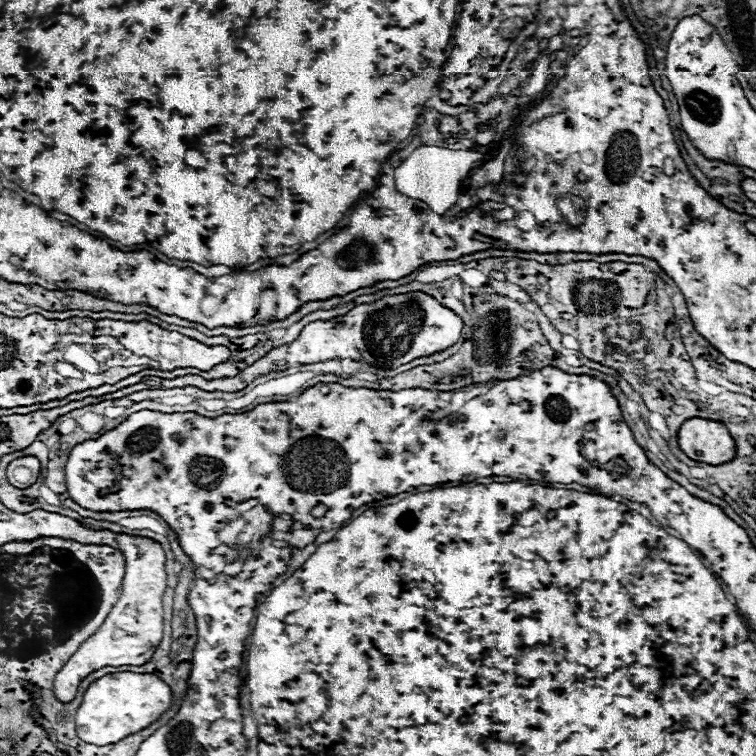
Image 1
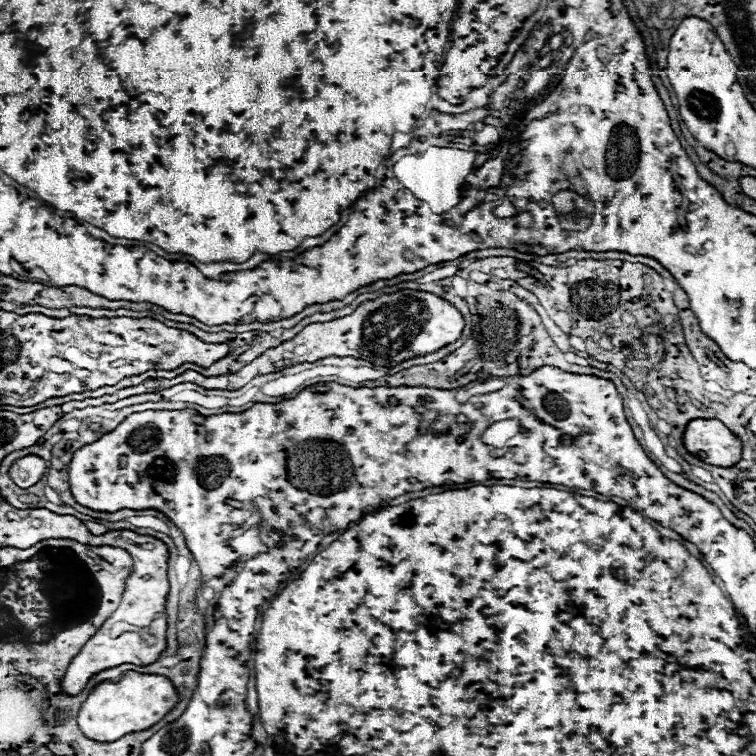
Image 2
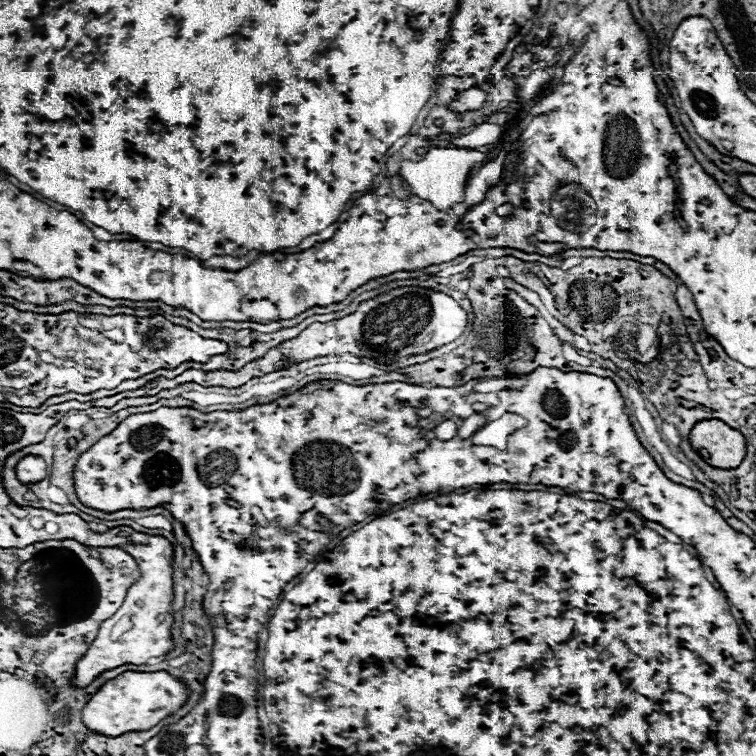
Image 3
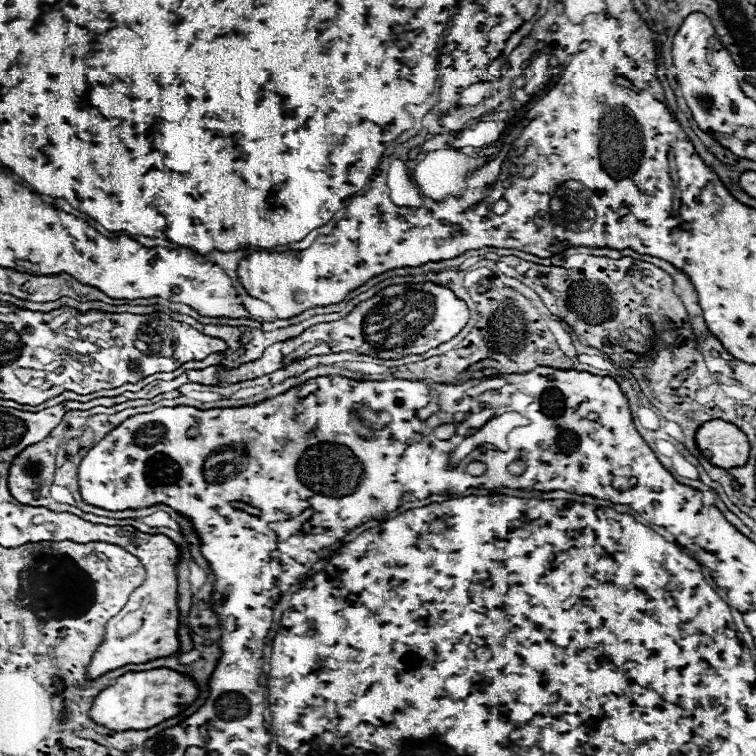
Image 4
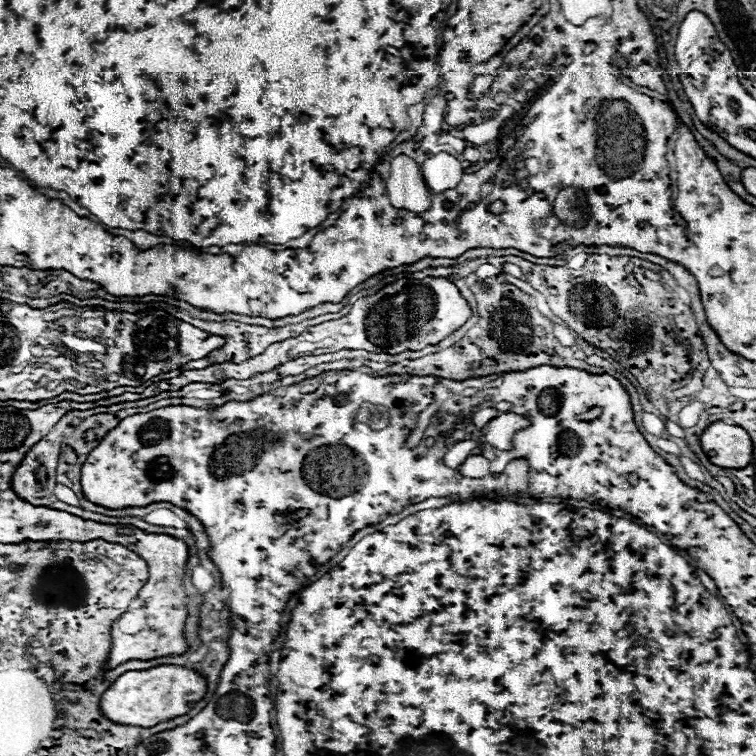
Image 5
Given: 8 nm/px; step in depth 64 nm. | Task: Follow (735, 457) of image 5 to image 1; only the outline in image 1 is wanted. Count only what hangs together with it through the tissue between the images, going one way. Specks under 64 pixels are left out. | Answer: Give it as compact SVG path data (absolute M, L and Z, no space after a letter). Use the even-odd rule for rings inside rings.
M690 418L678 432L678 444L682 452L698 462L724 464L736 456L736 442L722 422Z

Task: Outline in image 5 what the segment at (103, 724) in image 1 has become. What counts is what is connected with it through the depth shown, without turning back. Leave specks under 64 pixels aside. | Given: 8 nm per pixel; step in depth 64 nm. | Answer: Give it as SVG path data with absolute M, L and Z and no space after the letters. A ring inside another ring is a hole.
M162 664L148 670L130 670L118 676L112 686L102 694L100 706L104 716L108 716L112 722L150 728L158 722L186 714L194 702L204 698L206 690L208 680L200 672L186 666Z

